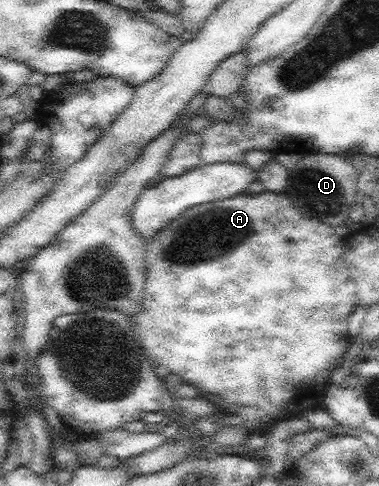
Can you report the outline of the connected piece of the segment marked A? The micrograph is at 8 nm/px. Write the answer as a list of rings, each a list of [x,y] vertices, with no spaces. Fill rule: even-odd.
[[[264,190],[264,192],[256,194],[238,194],[236,198],[228,198],[224,202],[206,202],[204,206],[194,206],[192,208],[192,216],[180,215],[170,222],[170,226],[163,226],[160,232],[147,242],[148,254],[146,254],[146,266],[147,268],[147,280],[146,290],[144,291],[144,304],[142,304],[142,310],[136,314],[136,322],[138,322],[138,336],[142,336],[142,347],[147,358],[150,358],[150,364],[156,368],[156,366],[166,366],[174,376],[180,376],[184,382],[192,384],[199,390],[200,397],[210,401],[218,408],[225,412],[231,412],[239,414],[244,419],[244,426],[249,430],[249,434],[253,432],[266,431],[269,432],[271,427],[281,420],[291,419],[295,416],[304,417],[308,407],[323,406],[325,390],[330,383],[332,371],[336,367],[341,366],[342,357],[348,345],[351,343],[351,338],[348,334],[349,318],[354,309],[357,307],[357,289],[356,283],[350,278],[350,273],[347,265],[345,264],[345,249],[347,247],[347,239],[339,236],[334,231],[334,227],[330,226],[327,222],[322,222],[317,218],[308,218],[308,215],[301,213],[297,206],[292,202],[290,197],[286,196],[286,193],[275,193]]]

